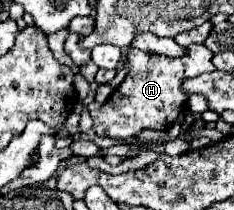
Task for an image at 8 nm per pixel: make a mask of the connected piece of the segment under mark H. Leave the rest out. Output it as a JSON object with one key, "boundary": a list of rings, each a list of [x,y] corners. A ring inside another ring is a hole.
{"boundary":[[[189,45],[187,55],[177,59],[165,55],[151,57],[145,51],[135,51],[135,47],[131,47],[125,59],[125,65],[129,69],[123,83],[113,91],[105,105],[101,105],[97,111],[91,111],[91,117],[95,121],[95,133],[99,137],[123,139],[137,135],[145,127],[161,129],[163,123],[173,123],[175,117],[185,109],[187,101],[181,91],[181,81],[185,77],[195,77],[205,71],[215,71],[211,57],[213,53],[205,45]]]}

